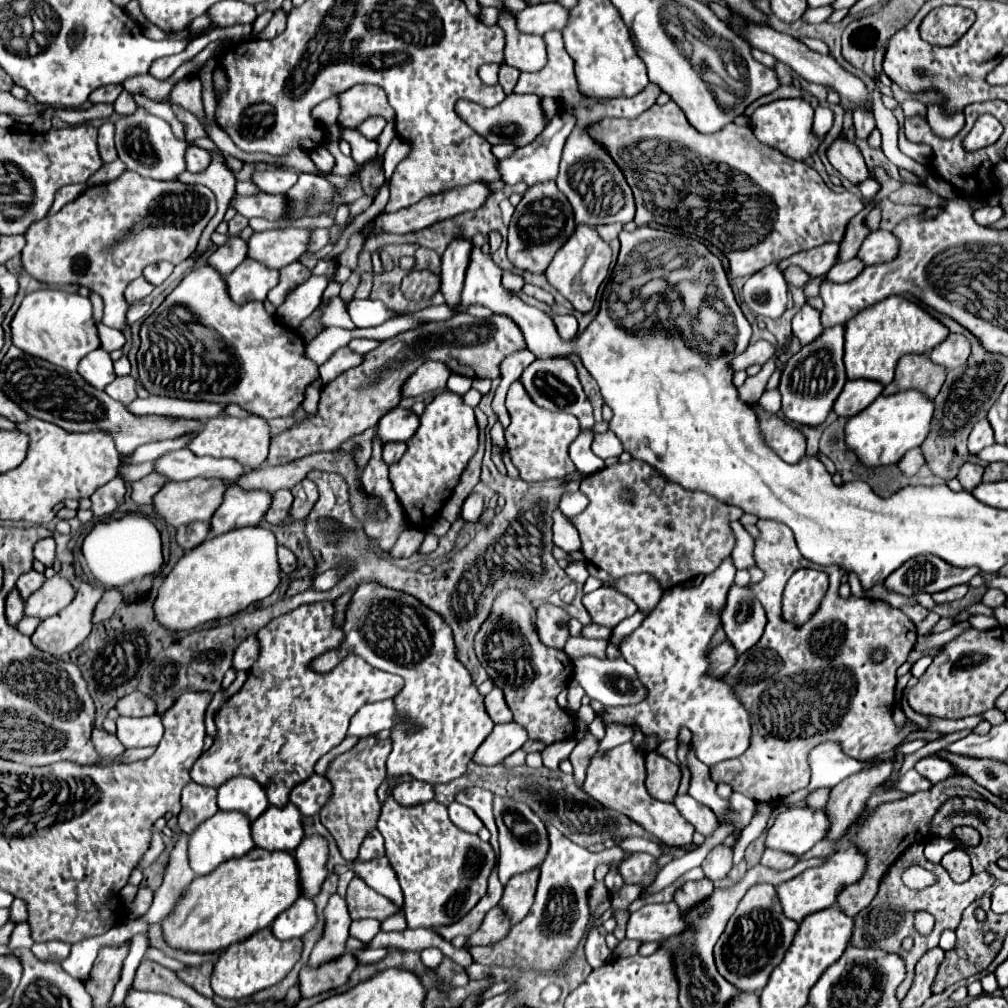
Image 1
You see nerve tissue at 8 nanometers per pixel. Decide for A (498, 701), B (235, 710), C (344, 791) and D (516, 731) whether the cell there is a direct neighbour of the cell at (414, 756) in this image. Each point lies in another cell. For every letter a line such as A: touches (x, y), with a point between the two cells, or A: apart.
A: touches (487, 712)
B: touches (361, 658)
C: touches (384, 772)
D: touches (482, 742)

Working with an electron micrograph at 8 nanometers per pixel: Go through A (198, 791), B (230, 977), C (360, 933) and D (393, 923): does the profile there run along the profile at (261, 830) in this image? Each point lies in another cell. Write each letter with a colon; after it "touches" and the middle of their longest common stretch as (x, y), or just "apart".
A: apart
B: apart
C: apart
D: apart

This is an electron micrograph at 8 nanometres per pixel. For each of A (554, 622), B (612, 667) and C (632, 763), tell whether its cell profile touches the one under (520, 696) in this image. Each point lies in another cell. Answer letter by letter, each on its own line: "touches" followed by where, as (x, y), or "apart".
A: touches (539, 635)
B: touches (572, 669)
C: apart

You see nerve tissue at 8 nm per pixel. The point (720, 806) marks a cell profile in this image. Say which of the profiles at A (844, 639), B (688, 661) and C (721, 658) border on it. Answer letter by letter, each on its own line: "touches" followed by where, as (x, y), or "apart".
A: touches (711, 777)
B: touches (696, 757)
C: apart

